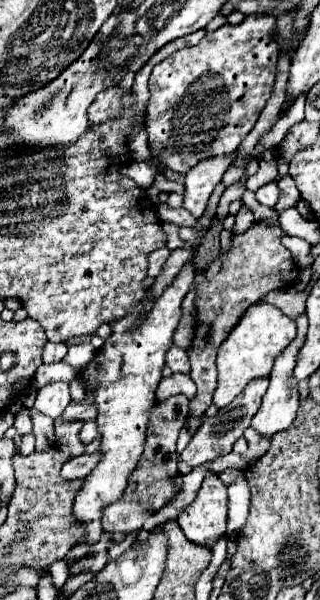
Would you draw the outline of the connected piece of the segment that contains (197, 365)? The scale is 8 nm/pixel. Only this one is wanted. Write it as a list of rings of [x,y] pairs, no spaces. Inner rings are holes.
[[[253,223],[243,235],[235,237],[227,255],[221,255],[221,271],[211,279],[197,285],[197,319],[199,327],[193,339],[193,345],[187,349],[191,361],[191,379],[197,385],[197,395],[189,403],[189,425],[195,431],[201,425],[201,415],[211,405],[213,391],[217,387],[217,369],[215,369],[215,351],[225,339],[227,331],[235,327],[235,319],[247,309],[247,305],[261,301],[261,297],[275,289],[285,289],[295,285],[299,267],[293,263],[289,249],[281,245],[281,229],[269,229],[265,225]]]

